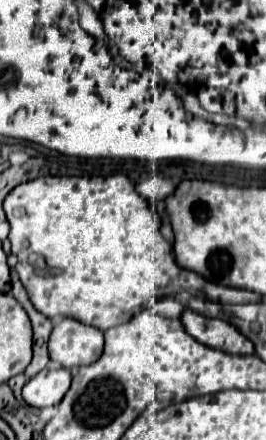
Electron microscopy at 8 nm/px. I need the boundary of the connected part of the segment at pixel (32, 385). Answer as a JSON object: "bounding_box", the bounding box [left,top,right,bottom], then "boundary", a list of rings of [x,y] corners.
{"bounding_box":[23,369,71,407],"boundary":[[[43,369],[33,379],[29,379],[23,387],[23,399],[31,407],[49,407],[57,405],[67,389],[71,387],[71,371],[69,369]]]}

